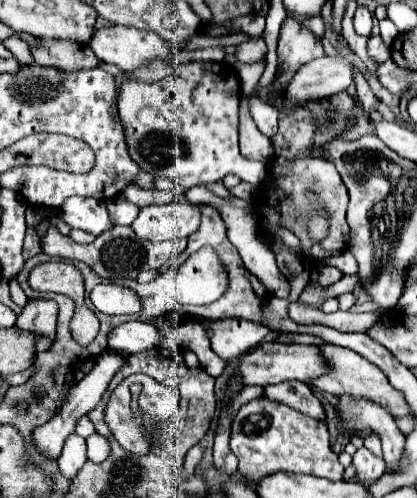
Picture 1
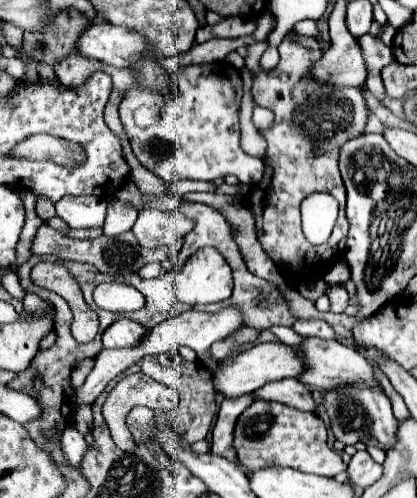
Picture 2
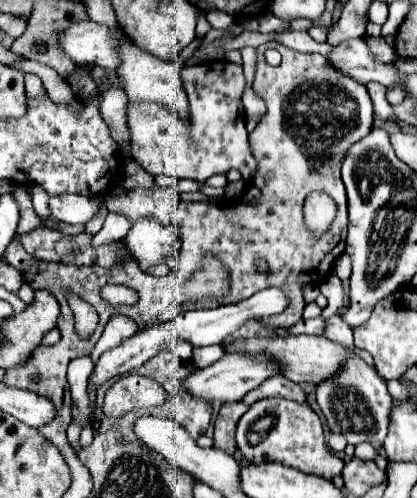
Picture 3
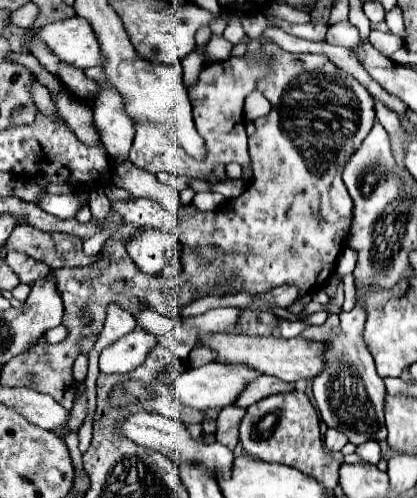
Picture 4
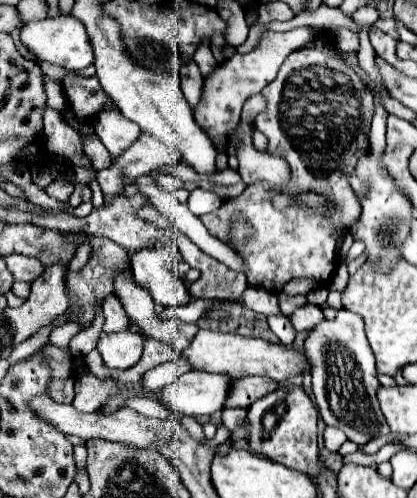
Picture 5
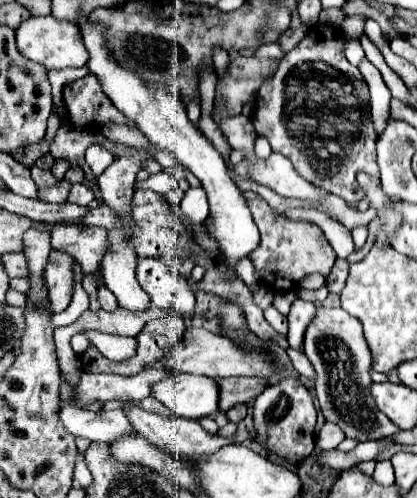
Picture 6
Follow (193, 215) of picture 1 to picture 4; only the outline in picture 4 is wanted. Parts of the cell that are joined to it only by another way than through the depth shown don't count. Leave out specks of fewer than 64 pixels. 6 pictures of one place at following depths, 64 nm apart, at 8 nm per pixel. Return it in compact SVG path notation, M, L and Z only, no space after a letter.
M142 226L140 232L126 244L126 250L140 272L146 276L162 276L162 268L174 258L176 236Z

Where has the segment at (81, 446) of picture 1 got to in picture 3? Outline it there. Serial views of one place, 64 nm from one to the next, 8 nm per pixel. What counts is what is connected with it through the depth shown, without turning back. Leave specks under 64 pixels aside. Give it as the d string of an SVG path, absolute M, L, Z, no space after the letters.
M75 420L70 422L70 426L68 426L68 430L66 430L66 432L68 432L68 440L70 440L70 446L72 446L76 452L80 450L80 444L78 444L78 436L80 436L80 430L82 430L82 426L80 426L80 424Z

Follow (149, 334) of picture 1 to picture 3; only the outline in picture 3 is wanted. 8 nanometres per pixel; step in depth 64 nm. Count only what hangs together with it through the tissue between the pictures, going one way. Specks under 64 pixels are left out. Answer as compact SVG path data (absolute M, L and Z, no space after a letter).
M112 314L104 332L102 332L102 338L98 340L98 344L94 346L90 358L92 358L92 364L98 362L100 354L118 346L122 340L126 340L128 336L132 336L134 332L138 332L138 324L130 318L130 316L124 316L124 314Z

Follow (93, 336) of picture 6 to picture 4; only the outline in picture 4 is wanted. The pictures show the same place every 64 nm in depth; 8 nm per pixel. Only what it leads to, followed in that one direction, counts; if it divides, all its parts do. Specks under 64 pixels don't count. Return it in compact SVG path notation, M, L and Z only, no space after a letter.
M136 326L126 336L118 338L114 344L100 352L100 370L102 372L130 372L132 368L144 362L144 356L156 346L156 338Z

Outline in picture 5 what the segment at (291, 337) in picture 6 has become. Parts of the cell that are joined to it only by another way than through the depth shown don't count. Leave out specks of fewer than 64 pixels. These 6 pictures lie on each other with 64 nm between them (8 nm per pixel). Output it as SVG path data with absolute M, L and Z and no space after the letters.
M307 303L294 310L294 314L290 316L290 320L292 320L296 332L304 332L304 330L312 328L316 322L324 320L324 314L318 306Z

